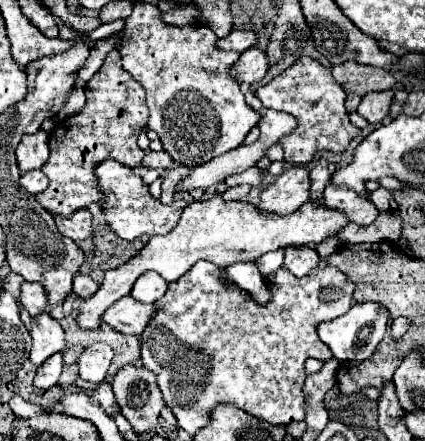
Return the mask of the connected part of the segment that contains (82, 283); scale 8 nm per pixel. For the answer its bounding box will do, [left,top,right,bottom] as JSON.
[74,274,98,298]

